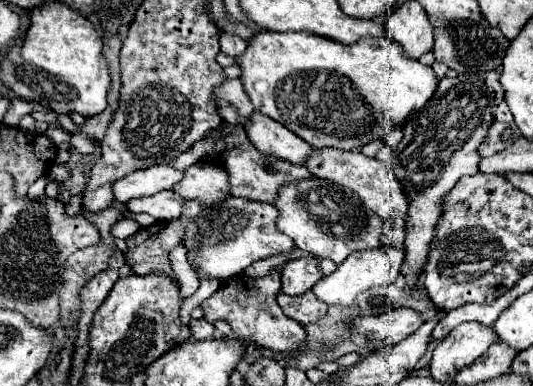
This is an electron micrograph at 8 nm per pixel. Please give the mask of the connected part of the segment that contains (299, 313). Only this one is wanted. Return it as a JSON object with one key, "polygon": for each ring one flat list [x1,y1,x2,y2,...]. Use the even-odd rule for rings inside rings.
{"polygon":[[306,291,304,295,298,297,290,297,284,293,276,295,278,305,282,307,282,311,298,321,300,325,308,325,308,323,316,323,318,319,322,319,328,311,328,305,324,301,320,301,312,291]]}

